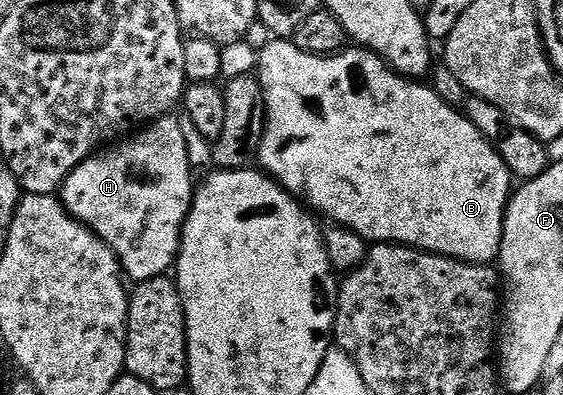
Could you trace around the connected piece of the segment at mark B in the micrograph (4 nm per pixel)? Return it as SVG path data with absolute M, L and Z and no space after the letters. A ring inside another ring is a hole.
M277 37L259 52L259 78L265 91L265 132L259 152L260 166L286 191L308 204L318 216L326 215L334 224L350 227L370 244L404 243L419 251L449 255L467 263L492 264L501 254L505 211L509 208L509 196L515 190L515 176L509 171L500 150L485 138L468 115L452 107L432 86L424 87L424 82L398 74L376 51L353 50L357 51L346 49L335 55L312 55L299 49L296 43Z

